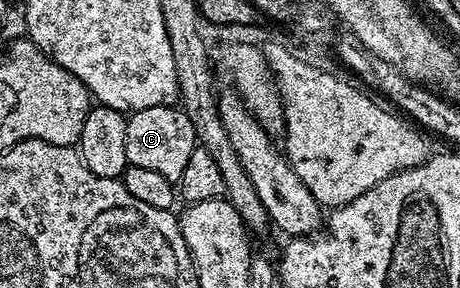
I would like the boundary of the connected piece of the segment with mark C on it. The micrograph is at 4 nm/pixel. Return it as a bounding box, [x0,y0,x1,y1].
[126,105,198,182]

